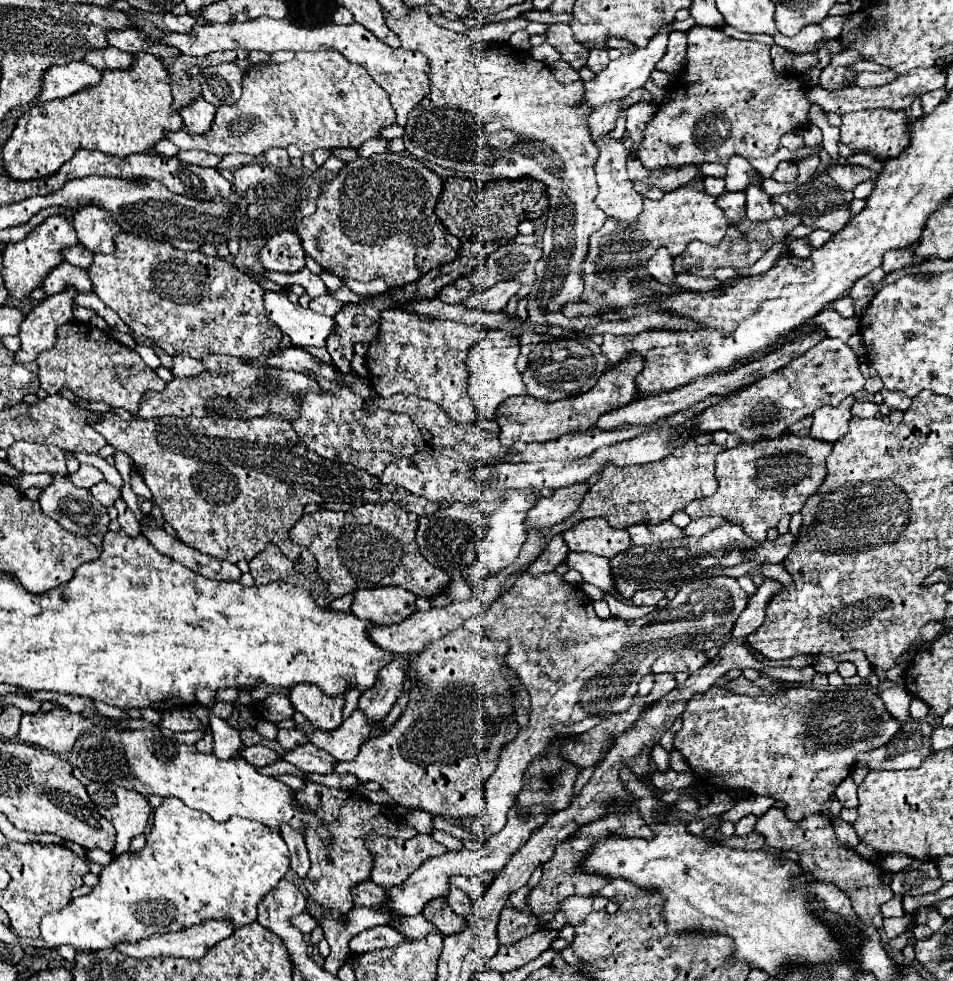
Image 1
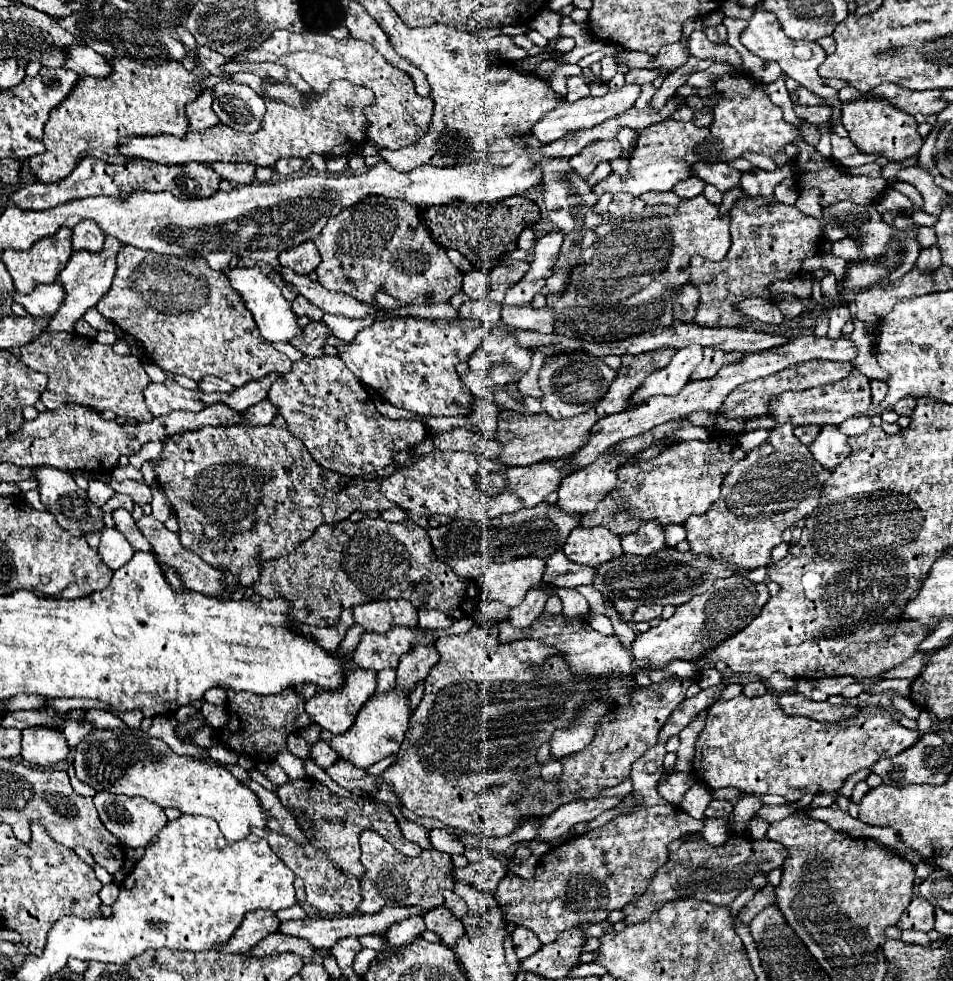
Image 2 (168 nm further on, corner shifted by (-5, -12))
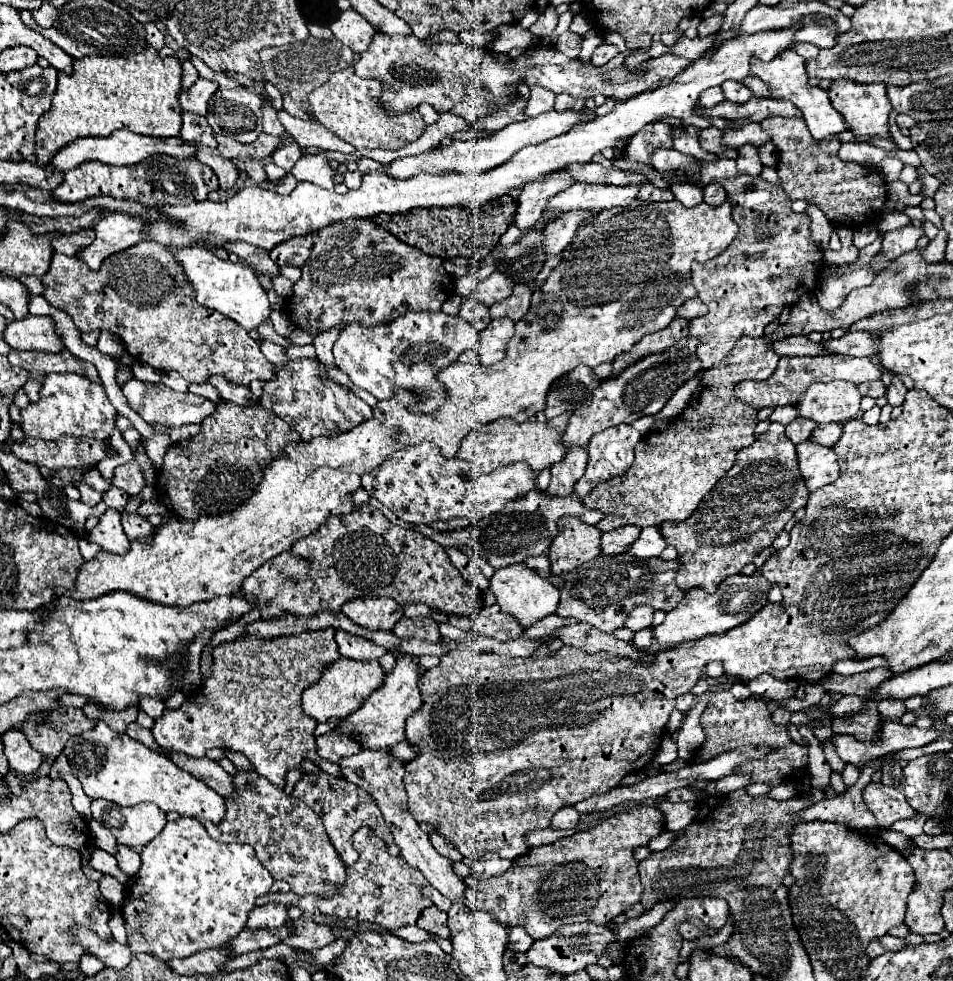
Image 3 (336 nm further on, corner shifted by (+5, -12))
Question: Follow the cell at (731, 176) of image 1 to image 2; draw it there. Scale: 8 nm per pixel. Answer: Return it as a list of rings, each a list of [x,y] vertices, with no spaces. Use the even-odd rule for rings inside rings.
[[[700,161],[700,165],[696,165],[696,175],[702,181],[718,187],[722,193],[736,187],[742,177],[742,173],[728,163],[708,163],[708,161]]]

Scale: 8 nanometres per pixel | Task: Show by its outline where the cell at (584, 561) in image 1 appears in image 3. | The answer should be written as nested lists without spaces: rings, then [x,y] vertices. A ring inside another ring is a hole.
[[[546,555],[528,557],[528,559],[524,561],[524,565],[526,565],[528,569],[532,569],[534,573],[538,573],[540,577],[544,577],[544,579],[548,579],[548,575],[552,575],[552,571],[550,571],[550,563],[548,563],[548,557],[546,557]]]

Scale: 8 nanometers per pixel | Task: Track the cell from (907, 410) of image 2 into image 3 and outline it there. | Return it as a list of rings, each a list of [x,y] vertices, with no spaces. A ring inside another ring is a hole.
[[[894,375],[894,377],[892,377],[892,383],[890,383],[888,391],[886,391],[886,399],[888,399],[888,403],[890,403],[892,407],[902,405],[902,403],[904,403],[904,397],[906,397],[906,391],[908,391],[908,389],[904,387],[902,379],[900,379],[898,375]]]

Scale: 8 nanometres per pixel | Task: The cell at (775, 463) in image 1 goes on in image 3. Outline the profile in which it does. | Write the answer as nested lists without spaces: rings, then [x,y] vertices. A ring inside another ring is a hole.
[[[770,423],[766,433],[762,433],[750,447],[744,447],[736,453],[734,467],[726,473],[724,479],[720,479],[712,487],[712,491],[700,501],[700,505],[688,519],[680,523],[664,521],[660,525],[660,533],[666,539],[666,543],[676,547],[678,551],[680,561],[680,569],[676,575],[678,587],[682,591],[700,587],[706,589],[708,593],[714,593],[726,577],[740,573],[740,569],[746,563],[750,563],[754,555],[772,545],[772,541],[778,537],[784,525],[794,517],[794,513],[806,505],[808,495],[810,493],[806,493],[806,485],[802,485],[802,475],[798,473],[794,443],[786,437],[784,427],[780,423]]]

